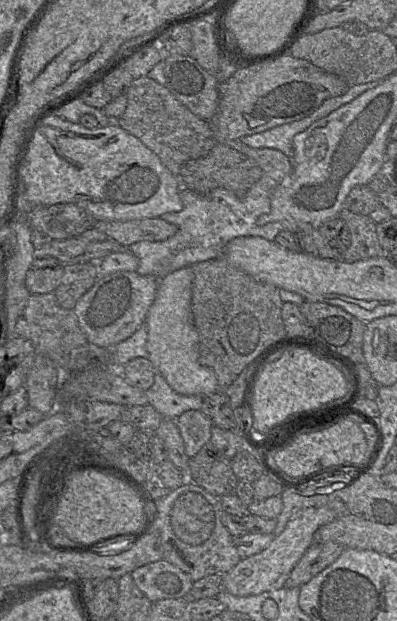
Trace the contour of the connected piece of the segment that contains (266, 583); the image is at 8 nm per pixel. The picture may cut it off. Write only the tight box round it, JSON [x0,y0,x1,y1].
[221,508,335,597]

